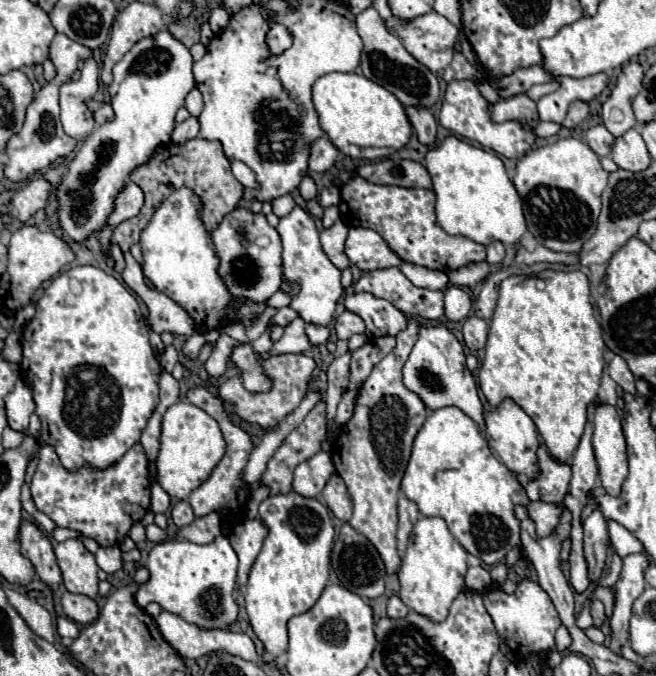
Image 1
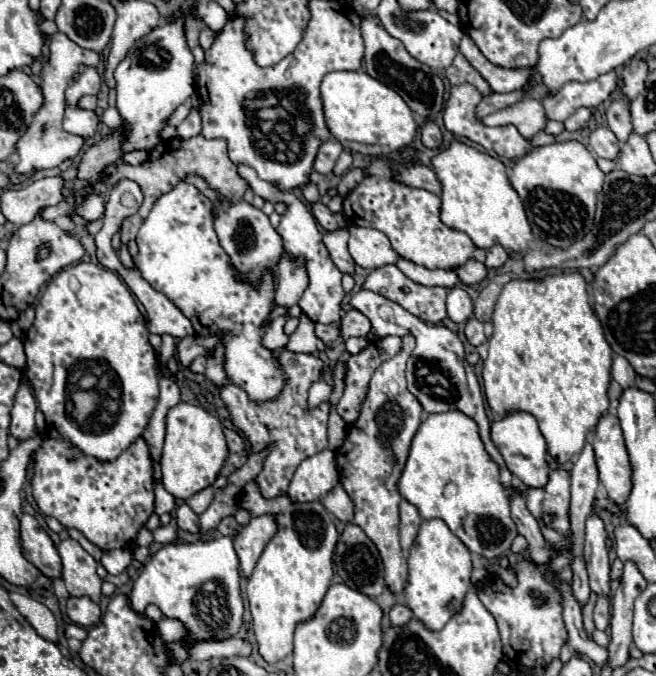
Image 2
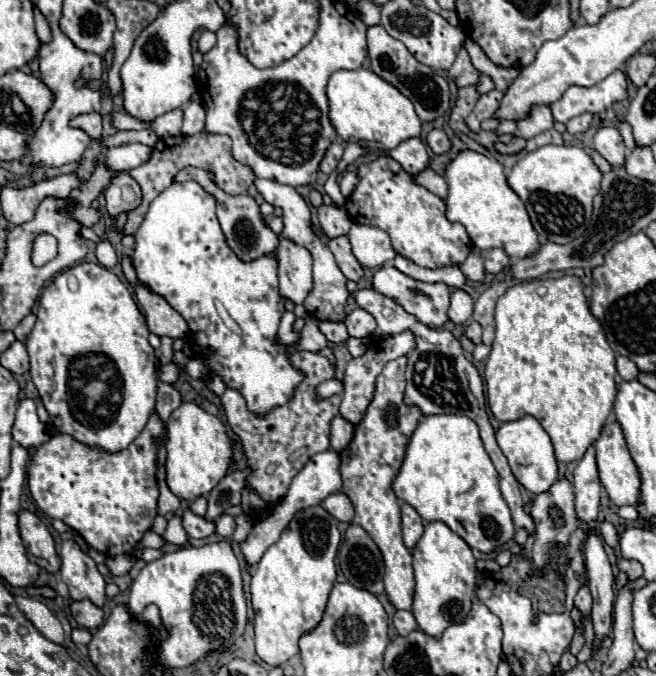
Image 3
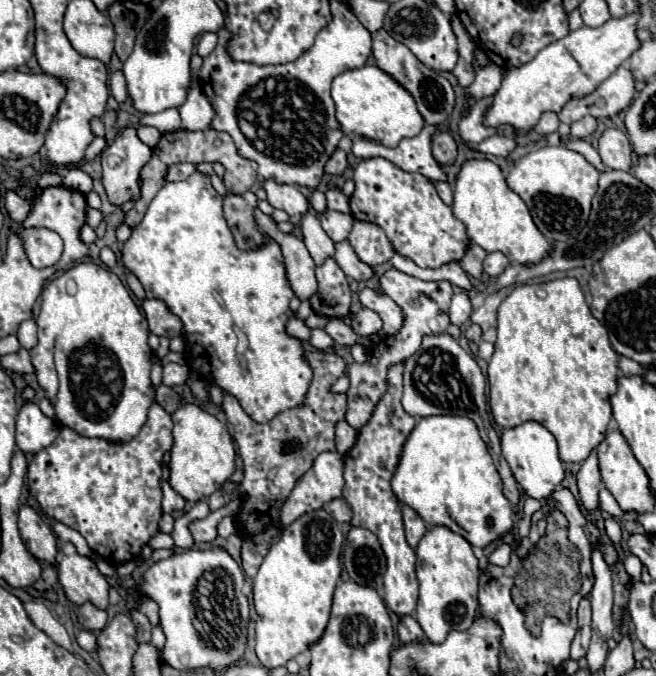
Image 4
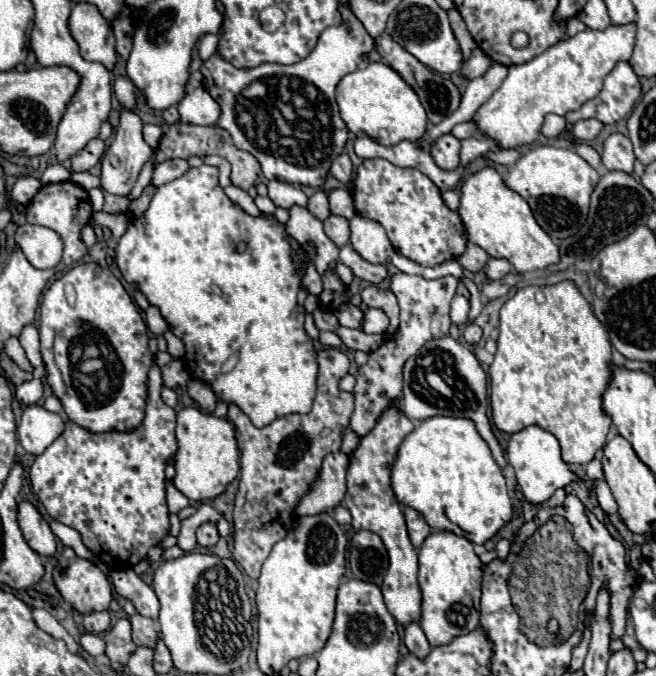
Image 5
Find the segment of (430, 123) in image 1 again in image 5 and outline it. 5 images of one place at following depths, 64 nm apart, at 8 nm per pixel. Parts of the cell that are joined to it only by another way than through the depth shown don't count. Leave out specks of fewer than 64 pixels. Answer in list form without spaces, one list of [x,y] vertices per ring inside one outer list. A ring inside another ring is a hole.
[[[452,134],[440,136],[432,144],[432,158],[442,170],[456,170],[460,164],[460,140]]]

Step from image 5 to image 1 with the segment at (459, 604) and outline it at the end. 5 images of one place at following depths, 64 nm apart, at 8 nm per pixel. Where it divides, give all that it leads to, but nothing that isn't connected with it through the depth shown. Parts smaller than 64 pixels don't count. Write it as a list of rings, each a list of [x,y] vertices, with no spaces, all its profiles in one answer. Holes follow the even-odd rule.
[[[426,516],[418,518],[418,522],[412,528],[406,554],[402,556],[398,568],[400,600],[408,608],[428,616],[430,620],[444,620],[452,600],[464,590],[464,572],[468,568],[466,556],[468,554],[450,534],[442,518],[426,518]]]

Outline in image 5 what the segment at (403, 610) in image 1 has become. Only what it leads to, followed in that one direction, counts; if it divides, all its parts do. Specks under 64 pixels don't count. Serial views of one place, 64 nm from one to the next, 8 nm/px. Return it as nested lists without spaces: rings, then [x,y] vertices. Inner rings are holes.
[[[410,622],[404,626],[404,644],[418,658],[424,658],[430,652],[430,644],[428,644],[422,628],[416,622]]]

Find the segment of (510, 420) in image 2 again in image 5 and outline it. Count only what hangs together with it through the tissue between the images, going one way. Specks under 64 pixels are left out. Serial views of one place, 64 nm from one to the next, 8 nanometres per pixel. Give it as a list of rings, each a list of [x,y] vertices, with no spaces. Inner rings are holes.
[[[526,426],[520,432],[510,434],[510,440],[506,446],[506,458],[516,472],[518,486],[522,488],[526,500],[532,504],[546,502],[554,494],[554,490],[564,488],[566,484],[576,480],[574,472],[560,458],[560,444],[556,436],[552,436],[548,430],[540,426]]]

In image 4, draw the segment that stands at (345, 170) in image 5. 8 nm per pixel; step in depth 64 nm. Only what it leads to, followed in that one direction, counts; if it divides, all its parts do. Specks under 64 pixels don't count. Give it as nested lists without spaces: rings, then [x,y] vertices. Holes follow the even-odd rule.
[[[336,148],[336,150],[334,150],[334,154],[330,156],[330,160],[326,162],[324,172],[326,172],[326,174],[330,174],[330,176],[340,176],[340,174],[346,170],[346,166],[348,166],[346,152],[344,152],[344,150],[340,150],[340,148]]]

